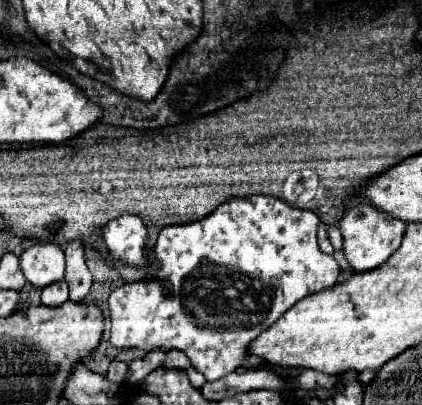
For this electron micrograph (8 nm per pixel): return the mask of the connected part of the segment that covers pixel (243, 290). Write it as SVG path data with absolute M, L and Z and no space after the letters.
M252 196L228 200L204 220L162 228L150 252L150 262L156 268L154 278L124 284L108 300L112 312L110 342L116 348L140 348L144 352L180 350L208 382L238 370L248 356L248 344L258 334L304 296L336 284L340 268L330 254L318 248L318 224L320 218L310 210L294 208L274 196Z

